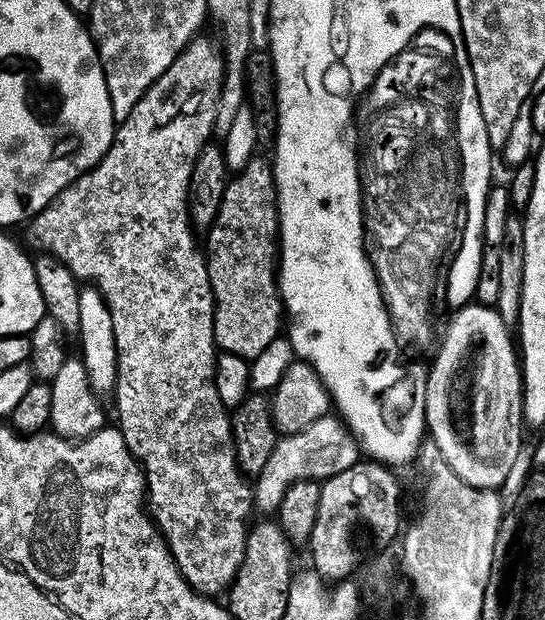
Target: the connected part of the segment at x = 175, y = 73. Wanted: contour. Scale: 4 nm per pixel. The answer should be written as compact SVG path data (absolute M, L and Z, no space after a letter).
M195 36L176 56L174 63L161 74L148 88L148 92L128 112L123 122L117 123L114 132L114 143L108 152L91 170L81 174L74 182L70 182L39 214L25 223L26 238L35 246L35 251L51 254L60 260L71 272L78 277L79 283L95 286L104 296L108 304L108 312L112 312L112 336L116 336L116 380L112 397L114 406L118 409L116 429L124 436L132 456L146 475L146 500L148 513L154 520L162 539L168 544L180 572L186 578L186 583L193 590L207 596L222 596L234 583L240 564L246 555L246 536L252 527L254 509L254 487L251 479L243 475L238 466L234 451L234 437L230 431L230 414L226 405L216 392L214 368L216 365L216 347L214 344L214 293L206 267L206 255L200 249L196 231L190 225L190 209L188 208L188 180L192 176L192 164L196 164L196 156L211 141L214 134L214 121L218 111L218 101L222 95L222 77L226 75L226 61L222 58L219 43L213 37L202 38Z

